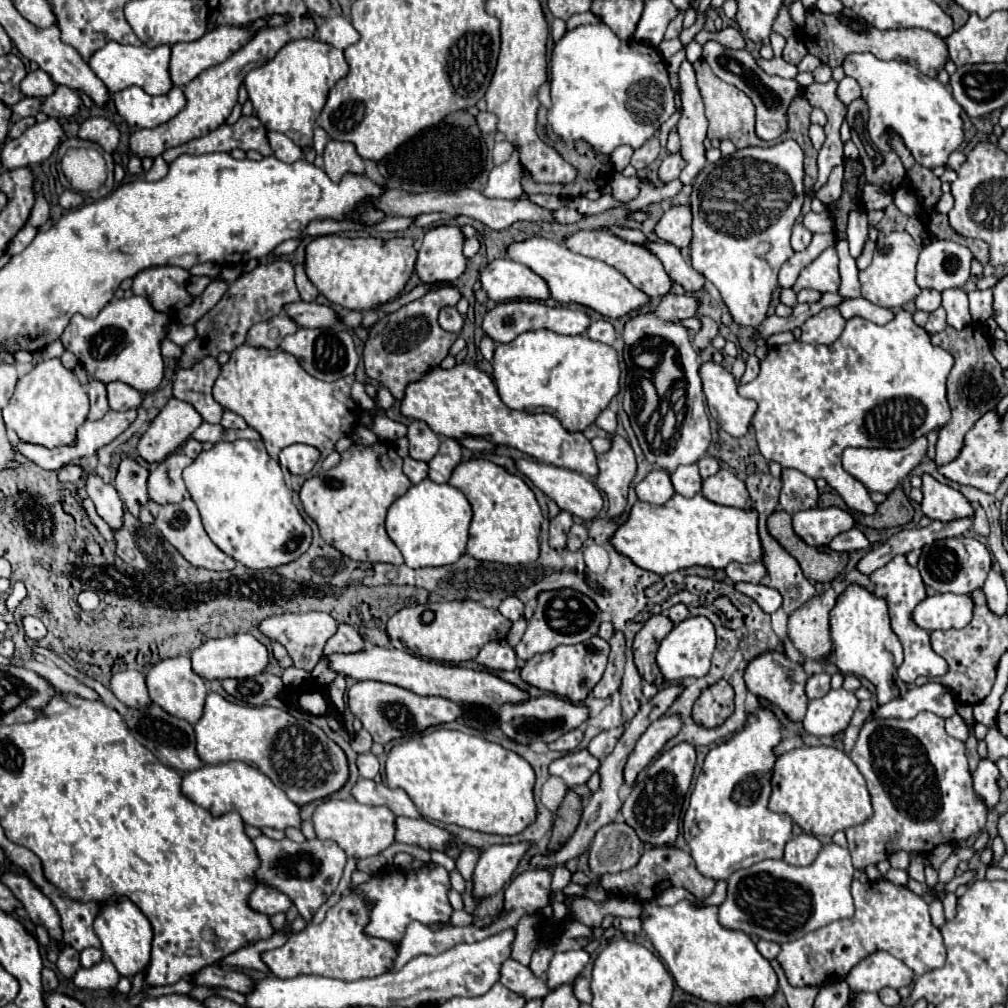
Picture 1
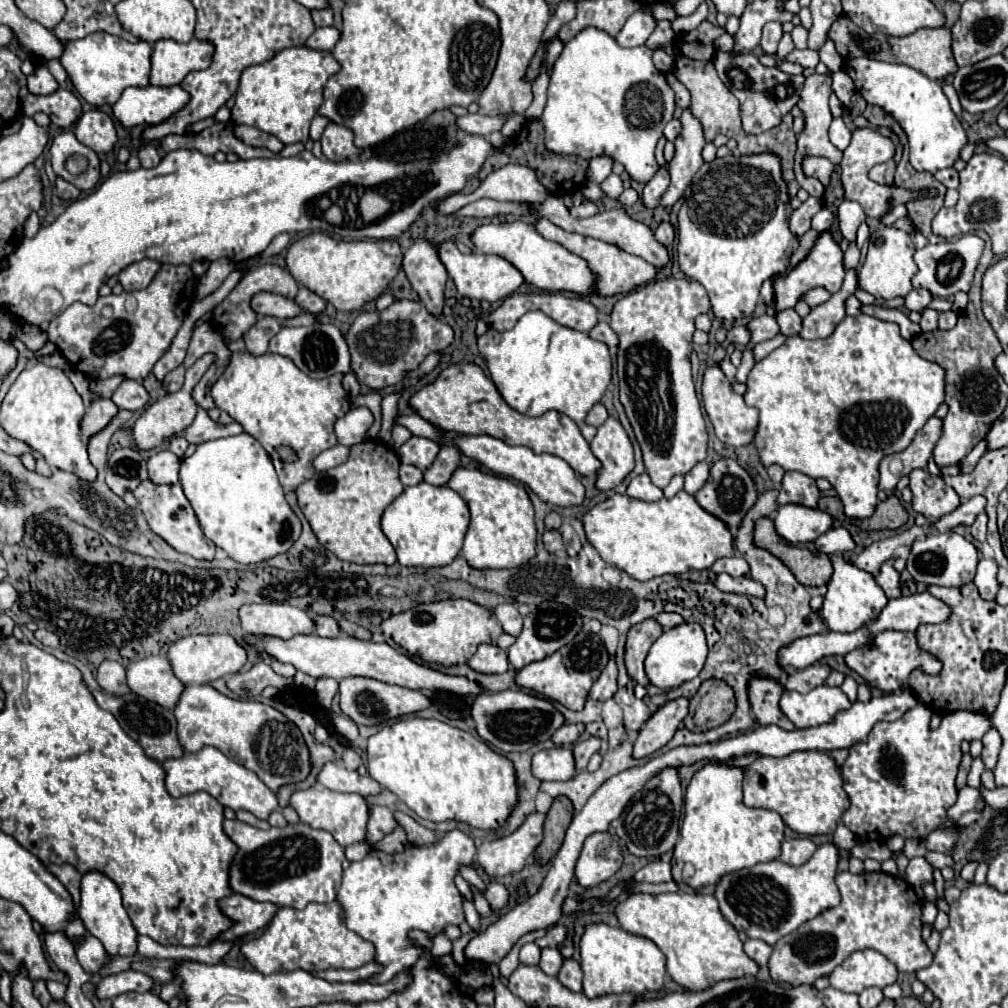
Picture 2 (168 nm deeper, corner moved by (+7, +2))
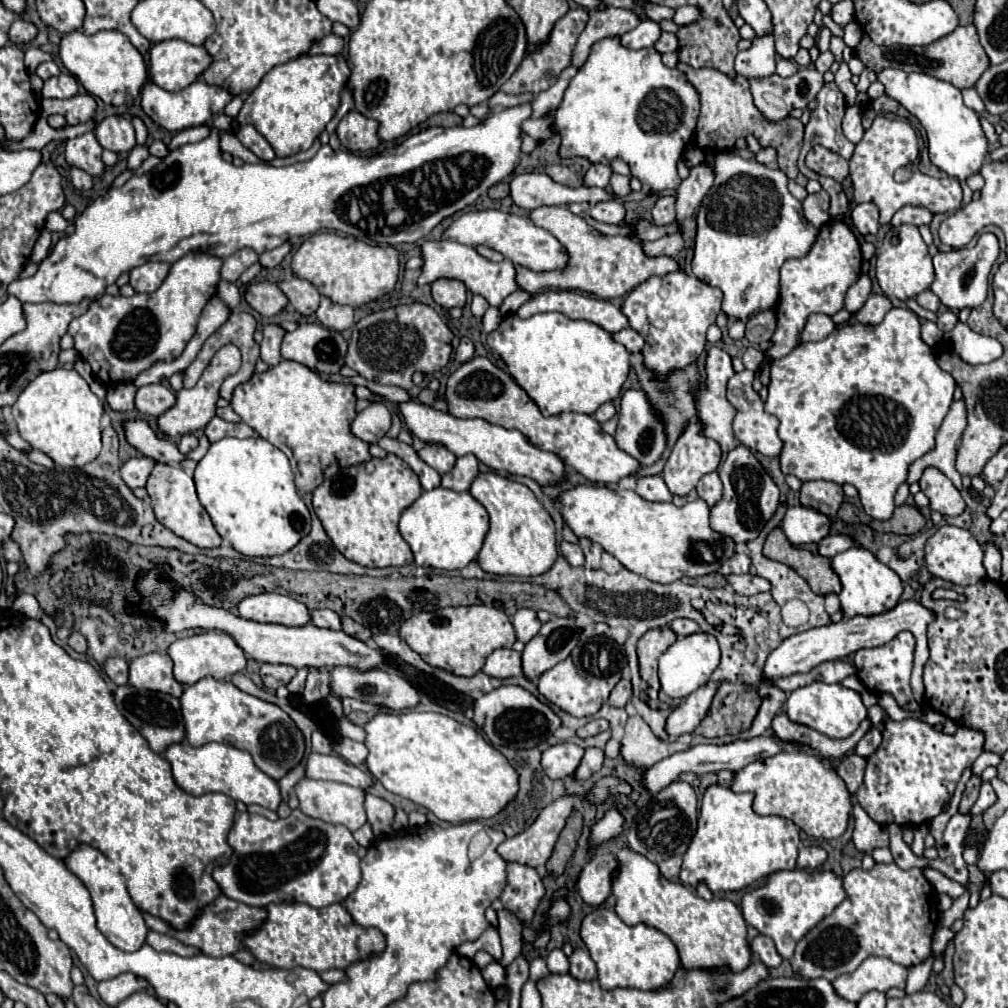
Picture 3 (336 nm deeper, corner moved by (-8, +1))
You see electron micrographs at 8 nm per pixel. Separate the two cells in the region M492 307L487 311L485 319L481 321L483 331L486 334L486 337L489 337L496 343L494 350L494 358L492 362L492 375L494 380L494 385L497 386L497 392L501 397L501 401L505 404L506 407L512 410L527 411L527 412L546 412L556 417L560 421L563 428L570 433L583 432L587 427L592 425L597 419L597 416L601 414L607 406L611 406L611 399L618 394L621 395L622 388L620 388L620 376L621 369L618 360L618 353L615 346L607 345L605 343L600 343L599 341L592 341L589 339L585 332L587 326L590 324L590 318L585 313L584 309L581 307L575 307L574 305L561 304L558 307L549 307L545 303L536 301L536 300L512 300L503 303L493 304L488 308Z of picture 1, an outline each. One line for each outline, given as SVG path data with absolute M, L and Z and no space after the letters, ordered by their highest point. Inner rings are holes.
M512 300L493 304L487 309L490 307L493 309L487 311L483 321L480 319L480 324L486 337L491 338L496 344L511 342L519 337L519 334L539 329L549 329L561 335L582 335L585 334L587 326L590 324L590 318L584 309L574 305L561 304L558 307L549 307L549 305L536 300Z
M539 329L536 331L527 331L527 333L519 334L519 337L515 338L513 341L504 343L504 344L496 344L494 350L494 358L492 362L492 375L494 380L494 385L497 386L497 392L501 397L501 401L505 404L506 407L512 410L519 411L527 411L527 412L546 412L556 417L558 421L560 421L563 428L570 433L583 432L587 427L592 425L594 421L597 419L597 416L601 414L607 406L611 406L611 399L618 394L621 395L622 388L620 388L620 376L621 369L618 360L618 353L616 350L617 347L612 345L607 345L605 343L600 343L599 341L592 341L589 339L587 335L561 335L560 333L555 333L555 331L551 331L549 329Z

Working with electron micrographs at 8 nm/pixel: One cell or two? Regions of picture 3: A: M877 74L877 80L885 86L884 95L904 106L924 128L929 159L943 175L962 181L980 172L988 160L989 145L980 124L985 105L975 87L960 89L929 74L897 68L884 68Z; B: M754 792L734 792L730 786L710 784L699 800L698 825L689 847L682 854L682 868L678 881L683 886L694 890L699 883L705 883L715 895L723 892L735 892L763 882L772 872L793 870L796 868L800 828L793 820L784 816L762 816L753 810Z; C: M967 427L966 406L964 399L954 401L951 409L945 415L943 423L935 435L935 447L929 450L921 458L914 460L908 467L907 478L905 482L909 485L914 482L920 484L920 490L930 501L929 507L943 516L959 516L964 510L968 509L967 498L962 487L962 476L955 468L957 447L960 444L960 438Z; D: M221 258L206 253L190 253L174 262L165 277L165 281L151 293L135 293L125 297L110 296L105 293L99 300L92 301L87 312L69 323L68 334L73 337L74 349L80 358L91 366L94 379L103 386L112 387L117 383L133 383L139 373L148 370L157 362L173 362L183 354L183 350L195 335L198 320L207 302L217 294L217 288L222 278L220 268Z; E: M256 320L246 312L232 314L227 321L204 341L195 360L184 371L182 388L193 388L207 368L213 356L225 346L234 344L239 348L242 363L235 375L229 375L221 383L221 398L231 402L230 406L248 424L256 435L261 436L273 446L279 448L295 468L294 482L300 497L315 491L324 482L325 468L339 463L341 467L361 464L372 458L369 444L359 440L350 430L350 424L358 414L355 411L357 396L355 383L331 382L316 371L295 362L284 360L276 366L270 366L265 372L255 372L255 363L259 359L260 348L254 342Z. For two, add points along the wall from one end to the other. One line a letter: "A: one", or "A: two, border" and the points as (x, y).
A: two, border (961, 89), (963, 102), (979, 115)
B: one
C: two, border (918, 481), (920, 475), (929, 466), (933, 466), (963, 492)
D: one
E: two, border (254, 371), (246, 380), (243, 380), (233, 389), (230, 401)

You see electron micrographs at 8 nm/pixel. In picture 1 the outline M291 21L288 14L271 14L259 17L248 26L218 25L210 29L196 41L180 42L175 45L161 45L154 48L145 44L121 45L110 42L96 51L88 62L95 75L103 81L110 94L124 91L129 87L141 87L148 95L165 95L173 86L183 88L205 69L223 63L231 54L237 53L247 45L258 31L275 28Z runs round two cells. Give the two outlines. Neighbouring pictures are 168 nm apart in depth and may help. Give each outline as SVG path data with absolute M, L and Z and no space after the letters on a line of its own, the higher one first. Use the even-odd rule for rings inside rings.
M274 13L259 17L248 26L218 25L218 27L206 31L196 41L175 43L175 45L171 46L171 60L168 65L168 73L170 73L172 84L183 88L205 69L223 63L228 57L231 57L231 54L243 49L243 46L247 45L248 41L251 41L251 38L255 37L258 31L265 28L279 27L287 24L289 21L291 21L291 16L288 14Z
M110 42L102 49L96 51L88 62L89 67L95 75L103 81L110 94L124 91L129 87L141 87L148 95L165 95L173 89L168 65L171 60L171 46L161 45L154 48L147 47L145 44L121 45L120 43Z

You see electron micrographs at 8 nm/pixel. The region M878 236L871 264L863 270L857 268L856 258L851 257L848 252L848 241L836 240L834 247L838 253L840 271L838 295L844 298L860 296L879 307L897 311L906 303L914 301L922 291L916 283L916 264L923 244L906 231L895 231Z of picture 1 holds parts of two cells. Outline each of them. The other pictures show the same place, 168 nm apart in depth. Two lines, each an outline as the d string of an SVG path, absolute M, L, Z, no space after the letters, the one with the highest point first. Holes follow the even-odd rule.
M906 231L878 235L871 264L858 272L861 296L879 307L897 311L921 293L916 283L916 264L923 244Z
M837 239L835 249L838 253L840 271L840 284L838 295L844 298L857 298L861 296L860 282L856 265L856 258L851 257L848 252L848 241L846 239Z

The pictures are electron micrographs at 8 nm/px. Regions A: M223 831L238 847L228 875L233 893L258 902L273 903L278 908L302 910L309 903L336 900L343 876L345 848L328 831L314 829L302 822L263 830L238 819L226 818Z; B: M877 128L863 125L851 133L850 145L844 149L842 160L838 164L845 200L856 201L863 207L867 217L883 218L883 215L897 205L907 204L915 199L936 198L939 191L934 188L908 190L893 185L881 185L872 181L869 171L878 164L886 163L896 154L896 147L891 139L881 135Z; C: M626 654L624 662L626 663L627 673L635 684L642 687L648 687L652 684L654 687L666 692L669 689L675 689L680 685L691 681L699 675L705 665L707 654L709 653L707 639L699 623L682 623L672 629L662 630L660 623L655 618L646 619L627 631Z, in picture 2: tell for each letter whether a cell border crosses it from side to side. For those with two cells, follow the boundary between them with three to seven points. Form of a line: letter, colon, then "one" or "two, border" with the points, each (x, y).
A: one
B: one
C: two, border (664, 630), (649, 647), (643, 661), (645, 675), (651, 683)

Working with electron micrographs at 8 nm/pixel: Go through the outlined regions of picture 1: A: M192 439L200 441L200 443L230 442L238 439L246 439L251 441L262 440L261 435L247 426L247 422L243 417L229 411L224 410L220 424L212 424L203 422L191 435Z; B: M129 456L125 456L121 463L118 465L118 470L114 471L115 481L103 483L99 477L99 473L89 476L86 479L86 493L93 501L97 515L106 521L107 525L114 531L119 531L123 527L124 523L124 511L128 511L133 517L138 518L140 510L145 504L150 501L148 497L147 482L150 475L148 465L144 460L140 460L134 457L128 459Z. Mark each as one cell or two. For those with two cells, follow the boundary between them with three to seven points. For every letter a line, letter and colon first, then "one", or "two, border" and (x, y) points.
A: two, border (219, 424), (225, 428), (247, 428)
B: two, border (112, 482), (119, 496), (126, 510)

